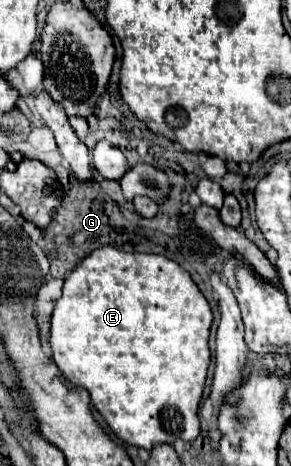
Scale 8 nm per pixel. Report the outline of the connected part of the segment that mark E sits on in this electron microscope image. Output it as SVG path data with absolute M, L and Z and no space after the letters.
M113 246L97 248L81 264L77 264L73 274L65 280L63 296L55 302L53 316L51 316L53 362L61 368L61 372L73 384L83 386L83 388L87 388L91 392L93 406L105 416L105 422L109 424L109 428L117 436L121 436L121 440L125 440L127 444L151 450L157 444L173 444L177 438L195 440L197 434L199 434L197 408L199 408L199 400L201 400L201 394L203 394L207 368L209 368L209 362L211 362L211 354L209 354L209 346L207 346L211 322L213 322L213 312L211 312L205 296L201 294L197 284L191 280L189 272L183 270L177 262L169 260L167 256L159 256L159 254L137 254L137 252L131 254L131 252L121 252L121 250L113 248Z

